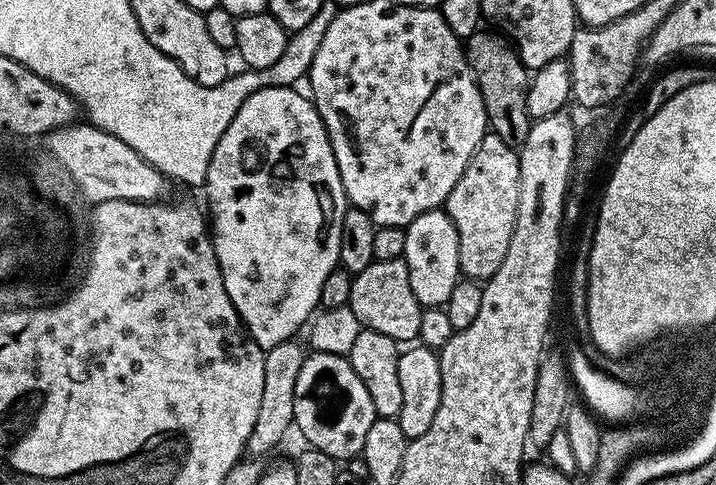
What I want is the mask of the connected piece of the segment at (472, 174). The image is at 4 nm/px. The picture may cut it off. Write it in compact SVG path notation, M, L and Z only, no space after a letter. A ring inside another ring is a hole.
M485 134L482 142L474 150L466 170L462 170L462 178L454 182L454 190L450 190L446 211L458 230L458 262L461 277L486 282L502 266L502 258L506 258L506 250L510 250L510 234L514 234L514 222L518 214L518 186L520 185L520 157L517 149L511 148L502 138Z

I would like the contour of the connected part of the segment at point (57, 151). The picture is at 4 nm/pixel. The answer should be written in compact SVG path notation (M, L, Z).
M73 122L67 128L57 128L46 136L46 150L69 172L81 197L92 200L93 205L107 200L142 200L156 202L161 199L166 177L137 152L130 150L122 138L95 128L91 122Z

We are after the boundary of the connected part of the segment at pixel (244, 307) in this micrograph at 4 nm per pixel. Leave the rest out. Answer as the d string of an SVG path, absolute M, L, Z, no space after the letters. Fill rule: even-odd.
M295 87L286 88L260 88L234 114L234 122L226 126L226 134L218 138L218 146L214 146L214 154L210 158L208 167L208 208L210 213L210 235L214 254L218 258L218 266L222 270L222 282L226 286L226 294L230 294L230 302L240 316L248 335L259 348L265 350L278 346L282 342L293 339L300 327L307 325L313 319L320 303L322 282L340 263L340 247L342 246L342 218L344 212L350 207L348 198L344 194L342 178L338 174L338 162L334 158L334 150L330 146L330 138L322 118L318 114L316 105L307 95L304 96Z

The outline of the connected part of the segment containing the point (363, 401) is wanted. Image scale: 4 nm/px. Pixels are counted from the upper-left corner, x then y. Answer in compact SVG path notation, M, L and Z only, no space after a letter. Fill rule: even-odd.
M317 351L305 355L302 370L298 370L298 383L294 386L294 428L308 439L305 441L311 447L322 450L322 454L330 454L330 458L337 462L353 460L363 453L366 434L376 419L370 393L366 391L366 386L362 386L362 378L354 374L354 366L350 366L347 356Z

